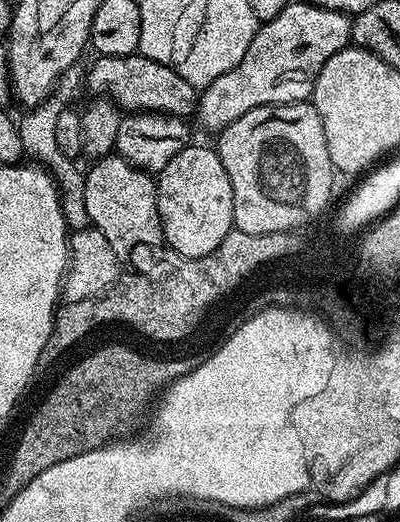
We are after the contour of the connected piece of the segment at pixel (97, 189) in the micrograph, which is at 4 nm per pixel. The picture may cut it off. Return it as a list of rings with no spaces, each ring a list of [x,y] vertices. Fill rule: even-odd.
[[[118,154],[103,156],[96,159],[91,164],[92,168],[86,169],[85,182],[85,207],[88,210],[88,218],[90,227],[101,230],[101,234],[105,234],[109,246],[113,246],[113,250],[121,258],[127,258],[134,248],[163,248],[165,241],[163,238],[163,227],[161,226],[161,218],[157,210],[157,198],[155,197],[155,180],[142,168],[135,168],[125,158],[121,158]]]

